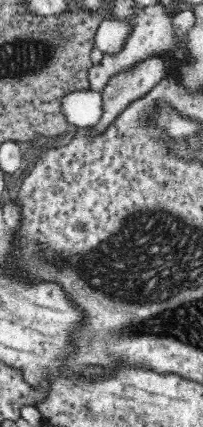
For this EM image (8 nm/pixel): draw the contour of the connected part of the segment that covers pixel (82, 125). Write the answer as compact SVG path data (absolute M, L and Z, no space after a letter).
M73 89L63 95L59 108L68 125L79 131L87 131L97 125L102 117L102 97L100 91L91 89Z

